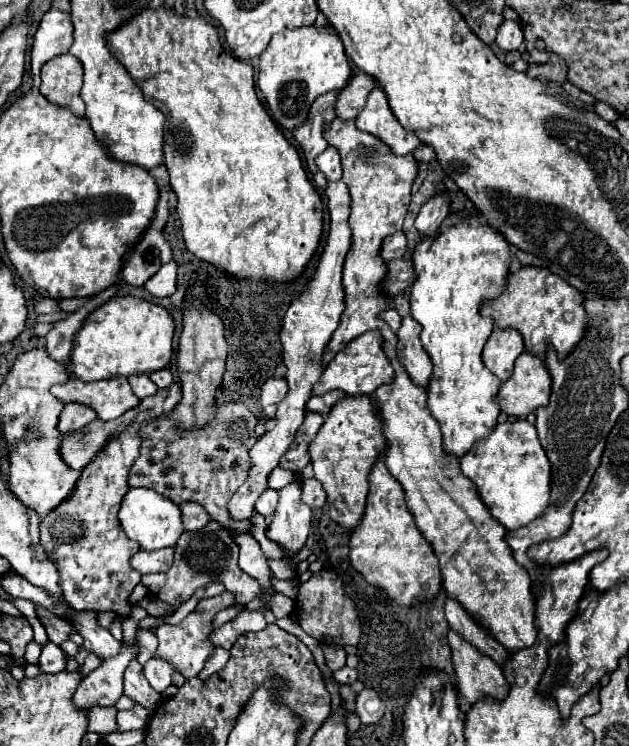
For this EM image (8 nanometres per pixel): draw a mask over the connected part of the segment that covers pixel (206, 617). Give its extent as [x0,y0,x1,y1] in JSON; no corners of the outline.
[156,591,234,679]

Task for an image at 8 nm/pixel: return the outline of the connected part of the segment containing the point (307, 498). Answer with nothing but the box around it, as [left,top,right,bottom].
[302,479,326,509]

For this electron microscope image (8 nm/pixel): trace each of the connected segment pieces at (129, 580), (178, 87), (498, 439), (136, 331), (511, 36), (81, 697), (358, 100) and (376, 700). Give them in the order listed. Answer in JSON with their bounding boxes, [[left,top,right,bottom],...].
[[40,423,146,617],[108,9,324,285],[460,419,550,531],[70,297,174,381],[496,21,524,51],[74,639,140,709],[336,71,374,119],[356,689,386,725]]

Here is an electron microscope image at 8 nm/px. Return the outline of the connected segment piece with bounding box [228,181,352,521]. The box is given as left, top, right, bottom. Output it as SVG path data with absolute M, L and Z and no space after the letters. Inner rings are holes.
M332 181L326 185L326 197L328 197L328 211L330 211L330 235L324 247L324 253L320 257L318 269L314 277L308 281L304 293L288 307L280 331L280 341L282 341L282 361L286 365L286 381L288 381L288 393L286 397L278 403L274 427L266 431L256 445L250 449L250 459L252 459L252 469L248 481L234 493L234 497L228 503L228 513L234 521L248 519L254 513L254 503L260 497L260 493L266 489L266 479L270 471L278 465L280 457L286 453L290 443L294 441L294 435L298 427L304 421L306 415L306 401L312 397L312 385L320 379L324 367L322 367L322 353L326 343L330 341L332 333L336 331L340 323L340 315L344 311L344 291L342 291L342 267L346 253L352 245L352 233L348 225L350 217L350 193L346 183L342 181Z

